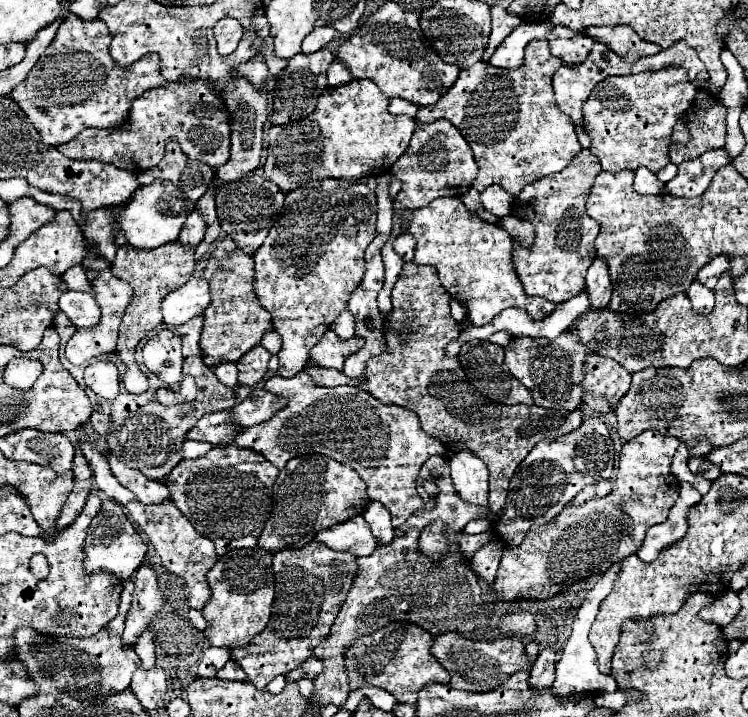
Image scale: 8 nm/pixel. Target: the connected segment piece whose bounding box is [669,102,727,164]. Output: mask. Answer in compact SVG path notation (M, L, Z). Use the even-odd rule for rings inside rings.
M715 102L707 108L691 106L687 110L687 128L691 140L687 144L671 142L669 160L673 164L681 164L685 160L697 158L707 150L717 150L725 146L725 114L727 108L721 102Z

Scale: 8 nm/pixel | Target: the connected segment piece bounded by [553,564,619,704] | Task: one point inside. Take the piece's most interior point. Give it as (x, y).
(577, 673)

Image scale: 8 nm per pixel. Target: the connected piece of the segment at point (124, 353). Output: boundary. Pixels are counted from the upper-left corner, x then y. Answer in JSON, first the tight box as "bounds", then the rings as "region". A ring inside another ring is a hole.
{"bounds":[111,240,195,392],"region":[[[179,240],[169,242],[165,246],[153,248],[153,250],[139,250],[139,248],[119,248],[115,262],[111,264],[111,272],[125,280],[127,284],[131,284],[133,288],[133,298],[125,310],[125,316],[121,320],[121,328],[119,328],[119,340],[117,340],[117,356],[119,360],[125,364],[125,376],[123,376],[123,384],[129,392],[145,392],[147,390],[147,376],[145,372],[139,370],[137,360],[135,360],[135,348],[137,344],[151,332],[155,330],[161,322],[161,302],[163,298],[175,290],[177,286],[183,286],[191,274],[195,270],[195,258],[193,252],[183,248],[179,244]]]}

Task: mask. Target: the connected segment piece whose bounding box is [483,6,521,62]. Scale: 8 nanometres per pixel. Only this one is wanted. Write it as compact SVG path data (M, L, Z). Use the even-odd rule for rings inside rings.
M501 6L491 8L491 18L493 18L493 32L491 32L491 38L489 38L489 46L483 54L483 62L487 62L487 58L491 58L491 54L497 50L497 46L521 24L521 20L517 16L511 16Z

